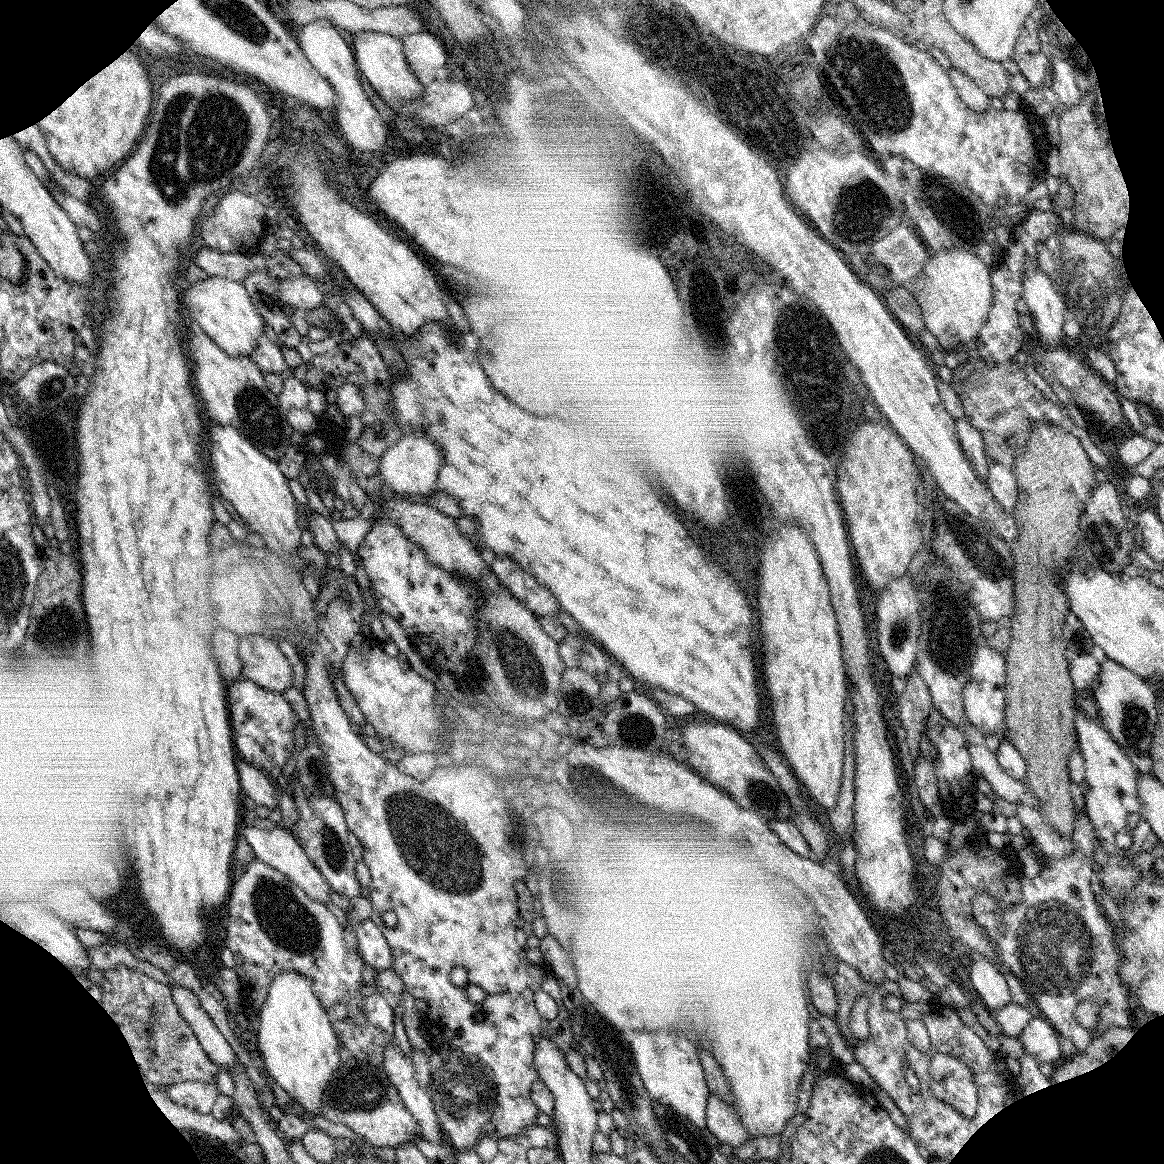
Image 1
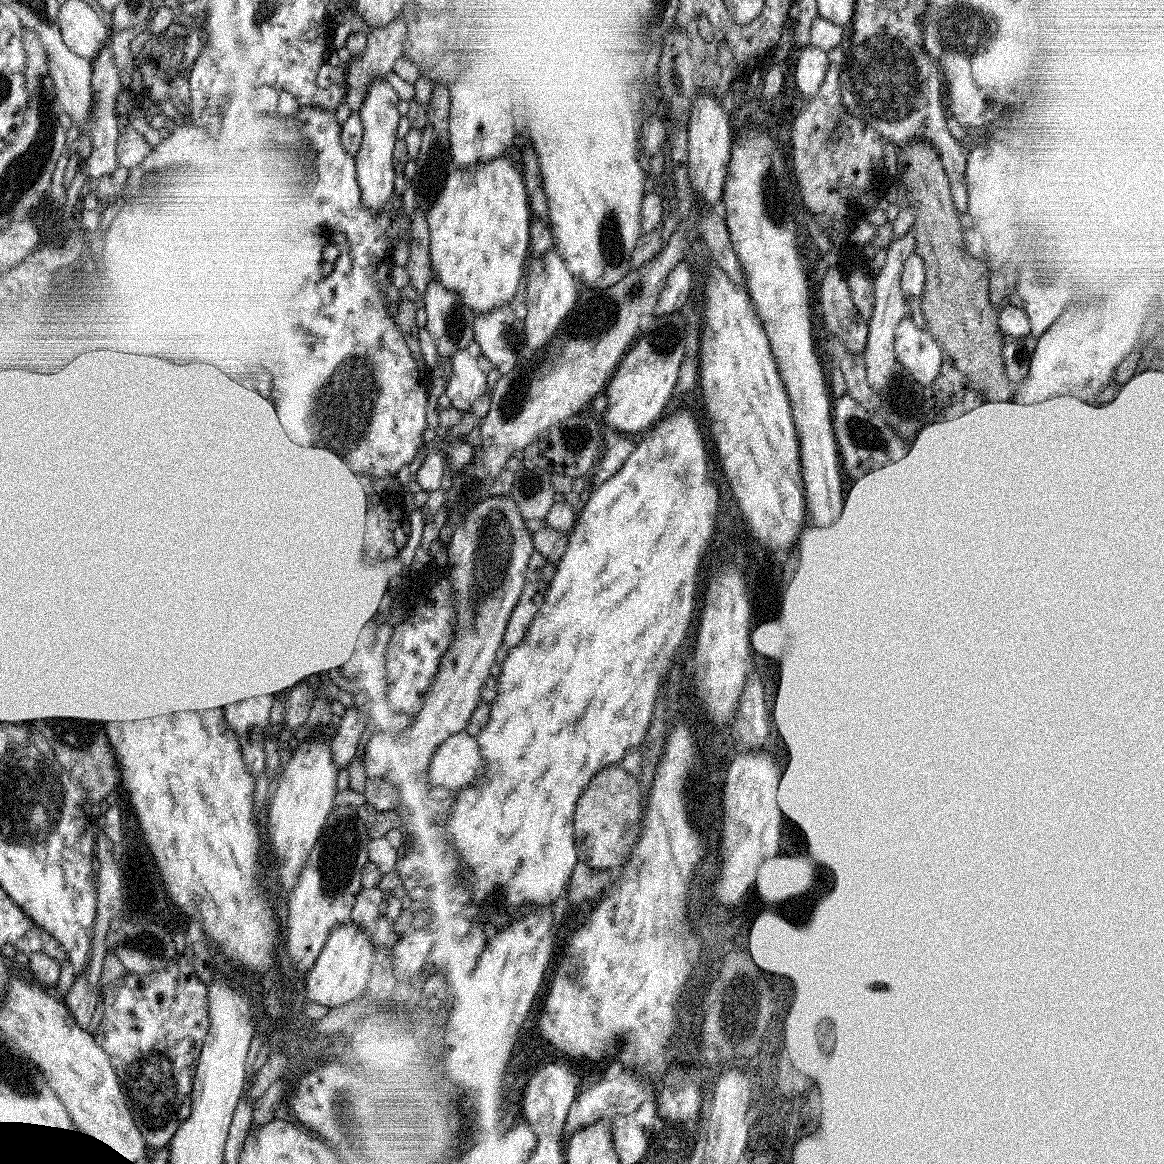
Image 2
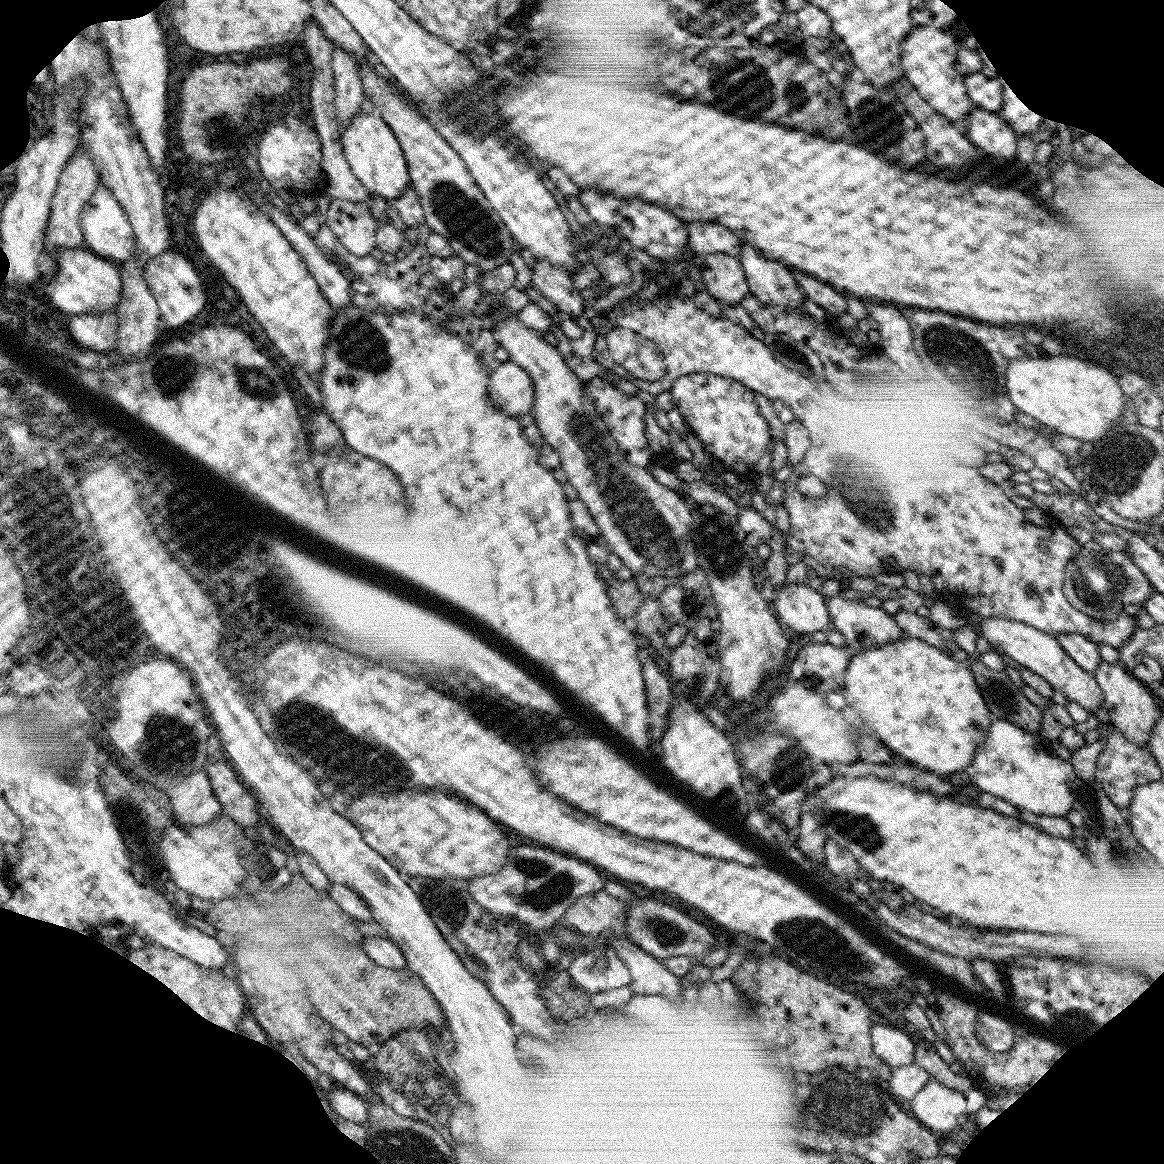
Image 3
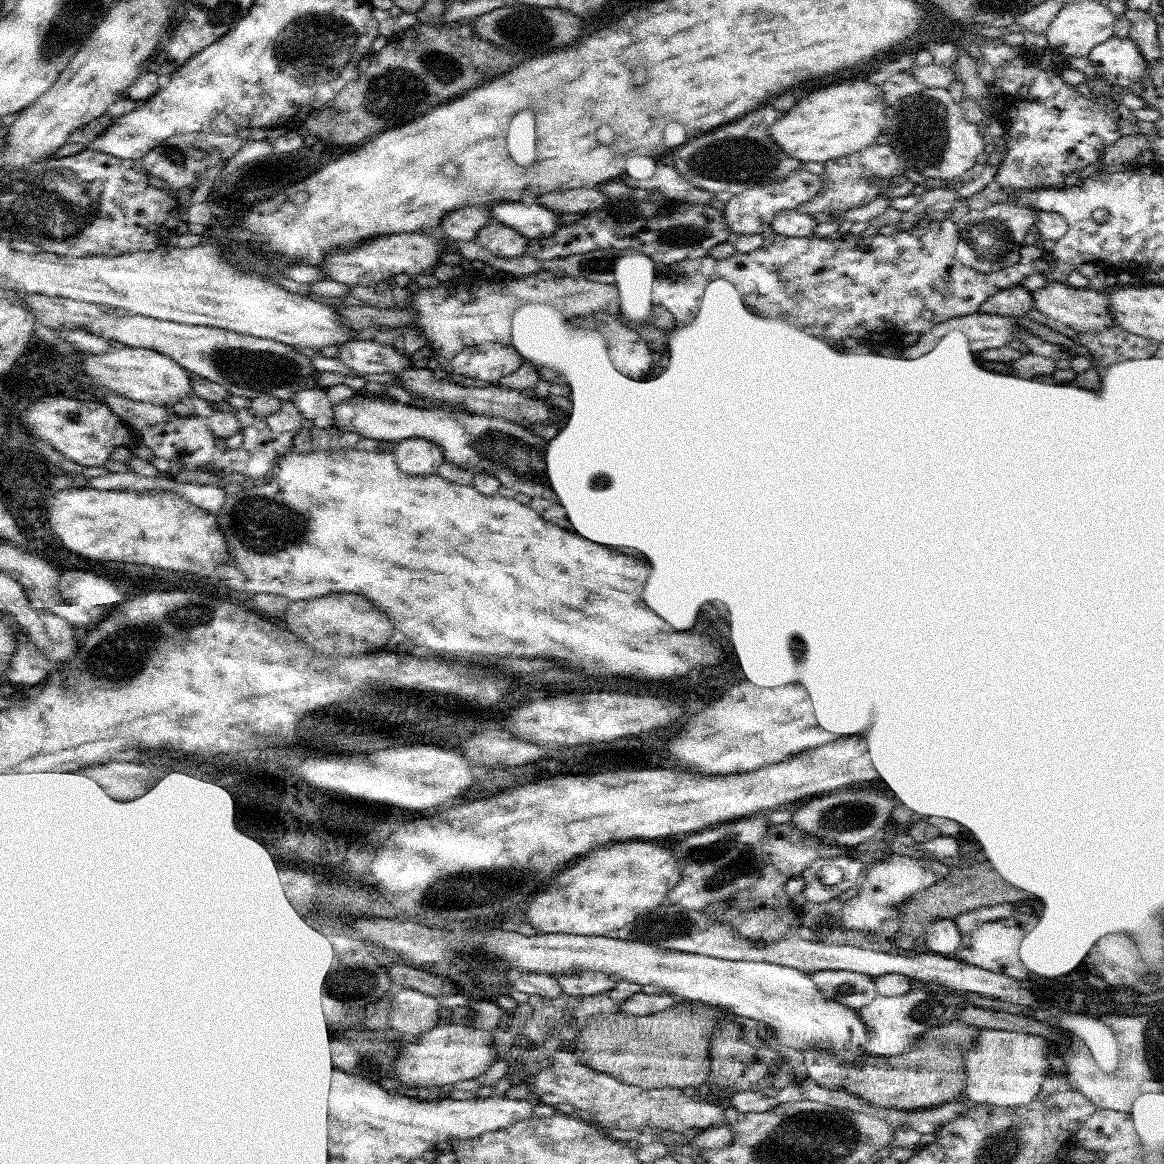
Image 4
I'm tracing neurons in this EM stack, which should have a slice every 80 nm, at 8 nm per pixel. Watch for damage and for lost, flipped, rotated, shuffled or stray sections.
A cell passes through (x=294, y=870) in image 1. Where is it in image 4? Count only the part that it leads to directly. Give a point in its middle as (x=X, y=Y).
(x=664, y=178)

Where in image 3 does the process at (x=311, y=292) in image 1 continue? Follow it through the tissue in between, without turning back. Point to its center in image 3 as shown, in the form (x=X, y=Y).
(x=352, y=223)

